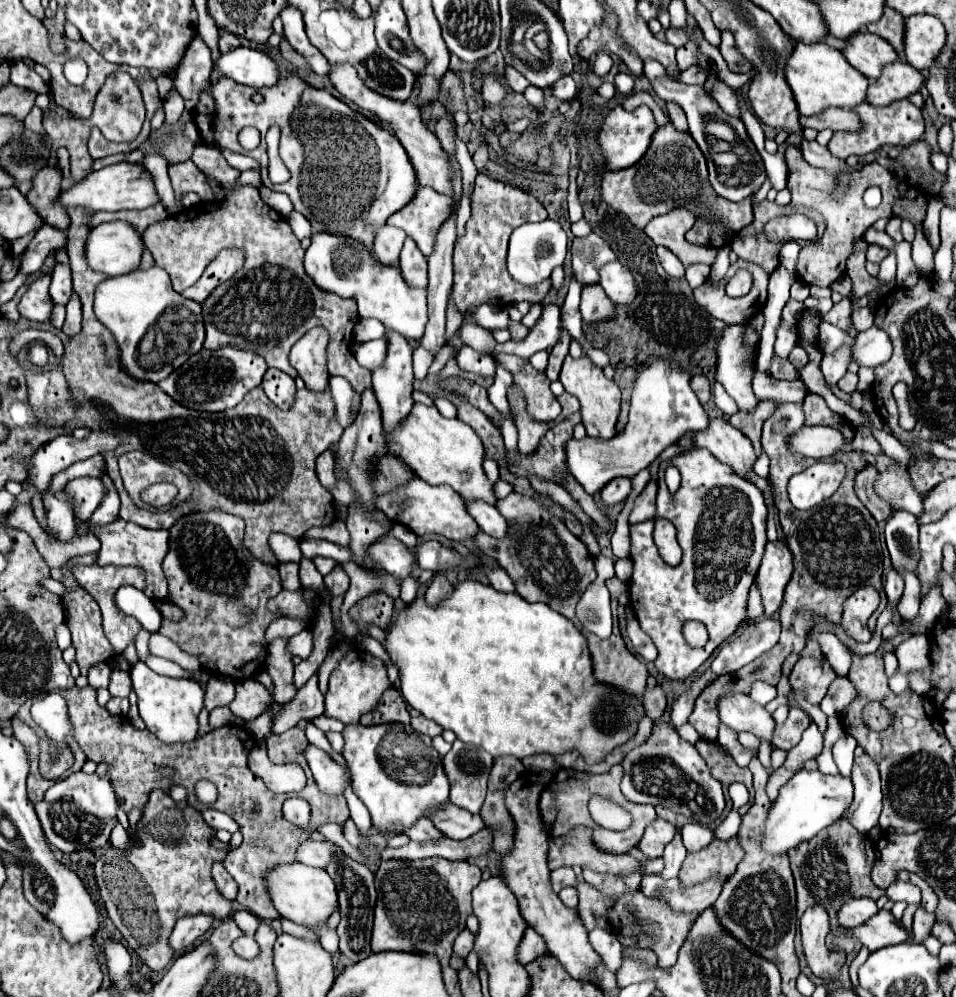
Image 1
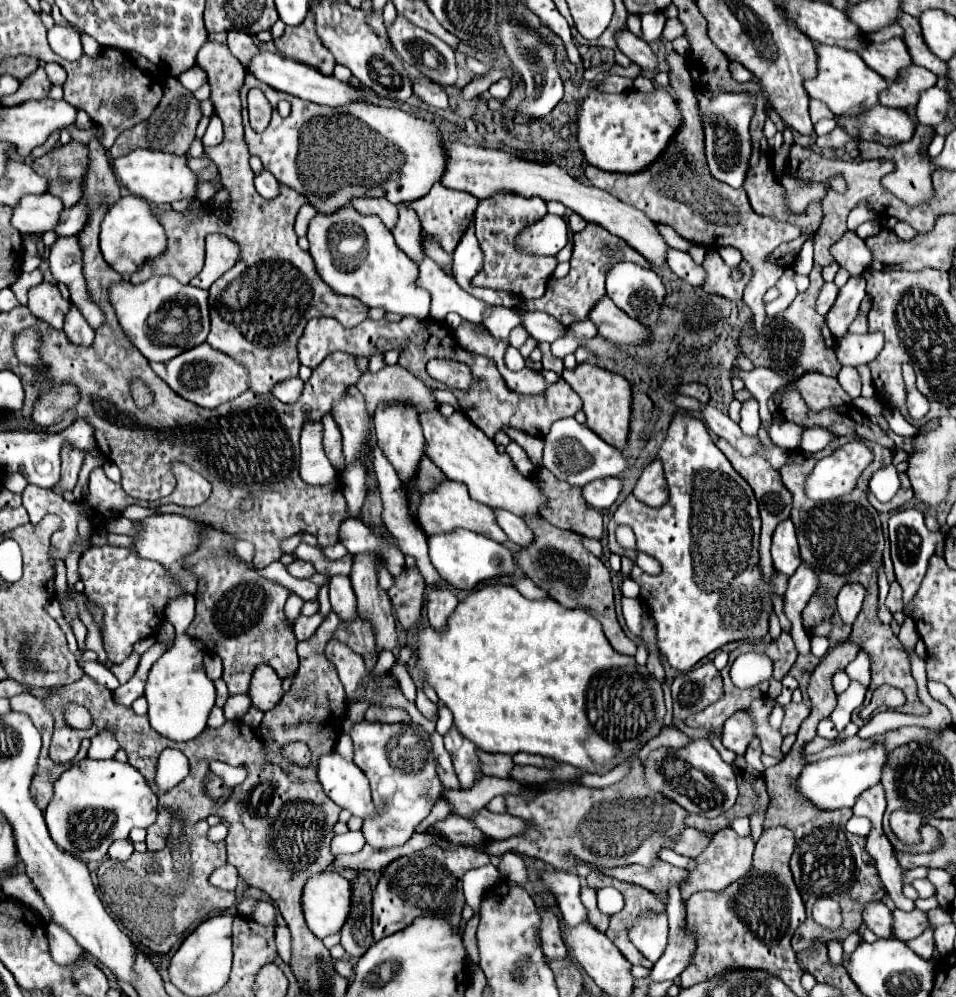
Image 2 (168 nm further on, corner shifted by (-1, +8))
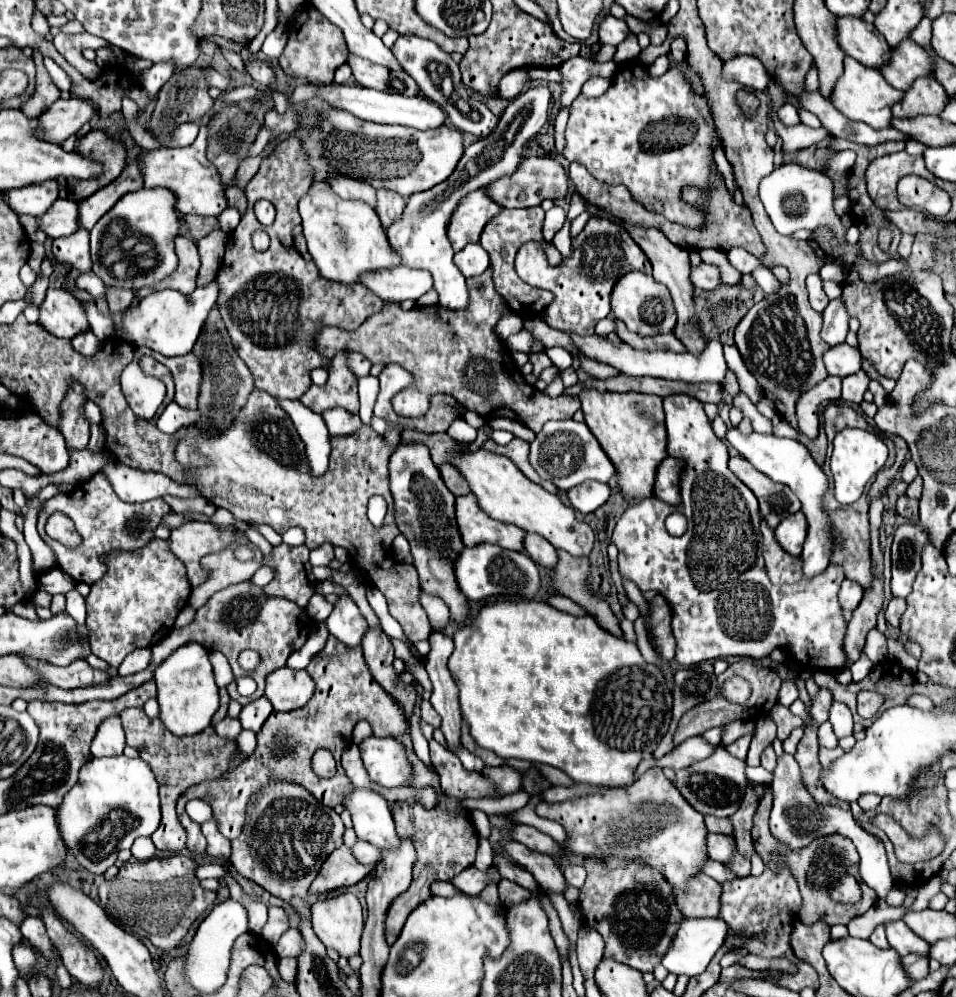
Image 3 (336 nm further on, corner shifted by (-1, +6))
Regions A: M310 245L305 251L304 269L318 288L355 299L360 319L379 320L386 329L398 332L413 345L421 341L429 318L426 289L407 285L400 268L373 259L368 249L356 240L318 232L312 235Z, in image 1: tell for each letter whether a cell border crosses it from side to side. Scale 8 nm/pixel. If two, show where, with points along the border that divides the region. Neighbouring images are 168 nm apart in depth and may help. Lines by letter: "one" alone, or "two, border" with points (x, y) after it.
A: one

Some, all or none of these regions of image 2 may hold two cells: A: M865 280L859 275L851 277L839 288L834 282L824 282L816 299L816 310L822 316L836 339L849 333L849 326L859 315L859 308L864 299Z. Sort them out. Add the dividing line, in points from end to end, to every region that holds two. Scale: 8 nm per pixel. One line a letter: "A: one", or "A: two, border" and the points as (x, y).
A: two, border (839, 289), (833, 304), (825, 313), (825, 317)

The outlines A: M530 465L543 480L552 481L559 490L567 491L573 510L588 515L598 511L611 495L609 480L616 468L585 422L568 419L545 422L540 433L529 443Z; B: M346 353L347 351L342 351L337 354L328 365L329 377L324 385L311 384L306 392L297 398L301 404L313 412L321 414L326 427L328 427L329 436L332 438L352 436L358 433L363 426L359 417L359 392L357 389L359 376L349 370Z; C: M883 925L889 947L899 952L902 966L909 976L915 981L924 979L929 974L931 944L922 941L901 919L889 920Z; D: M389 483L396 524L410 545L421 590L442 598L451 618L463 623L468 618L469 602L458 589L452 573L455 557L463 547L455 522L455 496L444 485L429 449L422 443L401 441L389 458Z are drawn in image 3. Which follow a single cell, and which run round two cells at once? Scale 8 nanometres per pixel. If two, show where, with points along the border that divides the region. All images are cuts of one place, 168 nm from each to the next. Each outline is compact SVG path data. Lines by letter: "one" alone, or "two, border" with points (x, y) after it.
A: two, border (606, 483), (586, 479), (573, 485), (567, 491)
B: two, border (320, 413), (327, 408), (339, 406), (350, 414), (358, 415)
C: two, border (928, 955), (912, 952), (901, 957)
D: one

